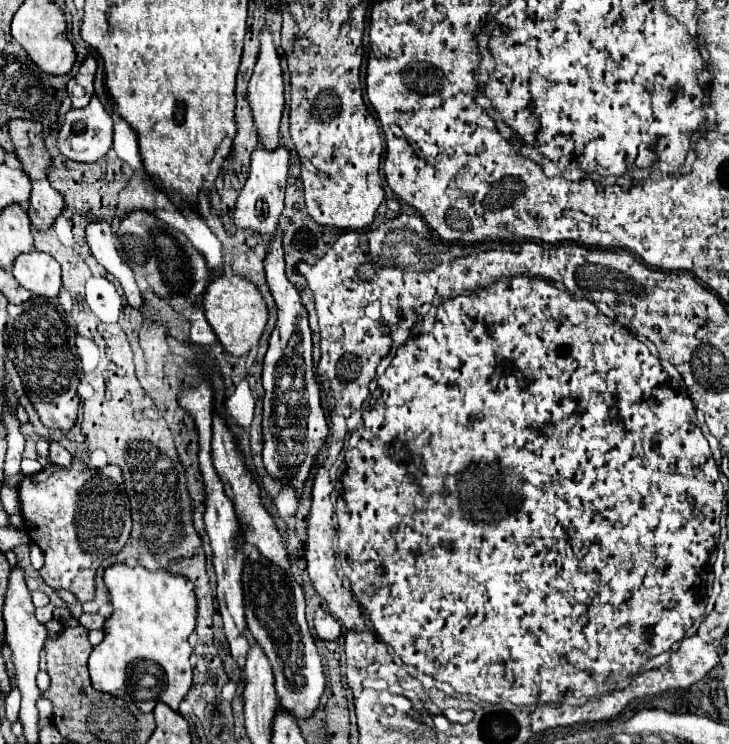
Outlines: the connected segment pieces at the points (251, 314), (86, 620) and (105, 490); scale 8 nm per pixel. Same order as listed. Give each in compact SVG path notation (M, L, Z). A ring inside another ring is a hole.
M225 272L223 276L209 282L205 290L205 298L203 298L203 308L205 308L207 322L217 334L221 346L231 356L243 356L251 348L255 348L259 344L259 338L269 318L269 310L261 290L249 278L235 272Z
M83 614L81 618L79 618L79 624L85 628L85 630L101 630L103 628L103 622L105 622L105 618L103 616L99 616L99 614Z
M73 460L73 466L63 470L61 466L49 464L39 474L27 476L23 480L23 486L19 486L17 492L21 498L25 530L45 554L45 564L39 570L41 578L53 590L73 592L77 602L89 602L95 594L95 586L93 586L95 570L107 556L117 554L123 548L131 532L129 500L123 490L123 476L121 476L119 466L105 466L103 470L89 470L83 462Z

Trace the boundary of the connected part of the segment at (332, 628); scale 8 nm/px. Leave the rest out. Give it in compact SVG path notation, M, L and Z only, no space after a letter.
M323 608L315 612L315 634L321 640L337 640L341 634L341 624L335 620L335 616Z

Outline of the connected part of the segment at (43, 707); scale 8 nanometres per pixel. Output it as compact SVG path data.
M41 698L37 702L37 710L39 710L39 716L41 716L41 722L39 722L39 728L41 728L41 726L49 724L51 718L53 718L53 702L47 700L47 698Z

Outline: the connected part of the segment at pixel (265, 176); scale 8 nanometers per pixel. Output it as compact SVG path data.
M279 140L273 150L267 150L263 142L257 142L251 154L251 172L249 180L245 182L235 208L235 224L239 228L253 228L257 230L265 242L271 240L271 234L277 232L277 218L283 210L283 196L285 196L285 182L287 182L287 168L289 168L289 150Z

